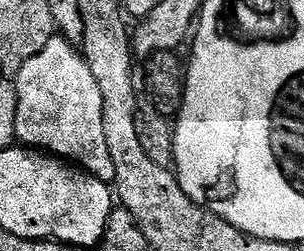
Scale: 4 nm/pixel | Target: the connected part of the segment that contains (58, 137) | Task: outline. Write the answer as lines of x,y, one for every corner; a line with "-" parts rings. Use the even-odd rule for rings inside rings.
53,37
46,45
46,49
42,49
42,53
34,53
34,57
30,57
30,61
26,61
26,65
22,65
18,73
16,78
16,137
23,146
39,149
56,156
57,159
63,159
87,171
88,174
96,176
104,183
111,184
114,180
114,161
110,158
110,148
106,146
106,133
102,129
102,93
94,81
94,73
90,73
90,65
86,65
83,54
64,39

